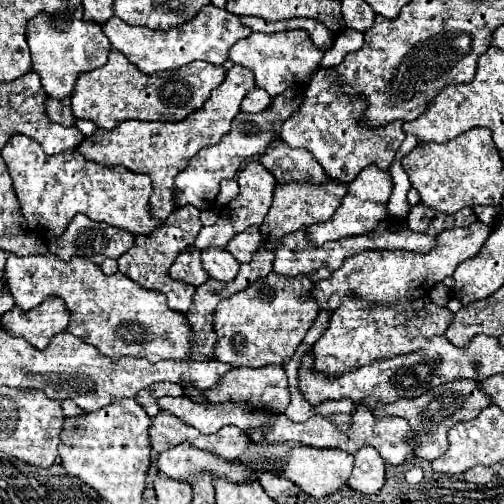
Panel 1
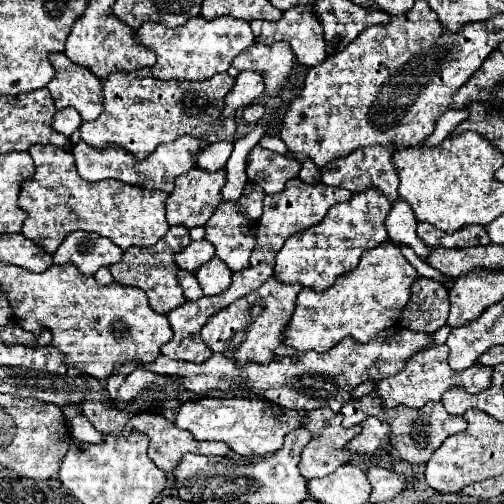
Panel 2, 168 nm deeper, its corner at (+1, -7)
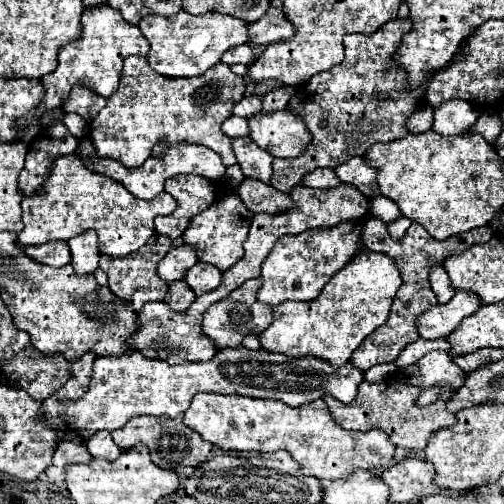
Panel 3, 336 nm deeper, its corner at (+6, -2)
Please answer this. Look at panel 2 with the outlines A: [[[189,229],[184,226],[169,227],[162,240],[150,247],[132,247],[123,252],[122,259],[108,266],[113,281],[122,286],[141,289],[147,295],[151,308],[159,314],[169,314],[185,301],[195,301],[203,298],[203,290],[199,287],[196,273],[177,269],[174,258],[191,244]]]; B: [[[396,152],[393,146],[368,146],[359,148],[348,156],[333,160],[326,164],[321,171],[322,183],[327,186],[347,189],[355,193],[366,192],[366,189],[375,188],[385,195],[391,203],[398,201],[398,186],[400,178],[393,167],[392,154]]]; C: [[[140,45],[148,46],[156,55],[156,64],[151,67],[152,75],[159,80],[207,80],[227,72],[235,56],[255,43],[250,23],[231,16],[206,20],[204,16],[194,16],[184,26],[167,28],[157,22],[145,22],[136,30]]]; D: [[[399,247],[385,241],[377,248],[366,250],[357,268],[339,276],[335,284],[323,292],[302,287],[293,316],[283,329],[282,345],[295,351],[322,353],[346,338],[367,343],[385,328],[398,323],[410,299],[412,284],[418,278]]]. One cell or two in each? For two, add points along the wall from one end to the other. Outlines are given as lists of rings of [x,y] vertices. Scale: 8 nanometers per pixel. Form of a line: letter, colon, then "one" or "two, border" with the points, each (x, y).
A: two, border (178, 269), (176, 272), (177, 283), (182, 289), (182, 294), (186, 300)
B: one
C: one
D: one

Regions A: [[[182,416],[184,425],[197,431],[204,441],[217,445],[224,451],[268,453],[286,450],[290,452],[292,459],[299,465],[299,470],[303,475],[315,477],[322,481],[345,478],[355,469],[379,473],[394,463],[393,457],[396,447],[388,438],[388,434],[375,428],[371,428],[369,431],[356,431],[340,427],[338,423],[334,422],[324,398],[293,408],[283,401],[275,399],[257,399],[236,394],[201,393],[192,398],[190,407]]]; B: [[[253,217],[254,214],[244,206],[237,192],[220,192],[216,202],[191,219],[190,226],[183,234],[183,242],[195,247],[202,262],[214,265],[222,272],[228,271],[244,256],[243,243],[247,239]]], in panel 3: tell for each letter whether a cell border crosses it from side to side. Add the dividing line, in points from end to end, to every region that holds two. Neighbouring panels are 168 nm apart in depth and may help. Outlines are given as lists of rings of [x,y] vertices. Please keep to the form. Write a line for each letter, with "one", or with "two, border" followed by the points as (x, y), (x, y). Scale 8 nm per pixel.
A: one
B: one

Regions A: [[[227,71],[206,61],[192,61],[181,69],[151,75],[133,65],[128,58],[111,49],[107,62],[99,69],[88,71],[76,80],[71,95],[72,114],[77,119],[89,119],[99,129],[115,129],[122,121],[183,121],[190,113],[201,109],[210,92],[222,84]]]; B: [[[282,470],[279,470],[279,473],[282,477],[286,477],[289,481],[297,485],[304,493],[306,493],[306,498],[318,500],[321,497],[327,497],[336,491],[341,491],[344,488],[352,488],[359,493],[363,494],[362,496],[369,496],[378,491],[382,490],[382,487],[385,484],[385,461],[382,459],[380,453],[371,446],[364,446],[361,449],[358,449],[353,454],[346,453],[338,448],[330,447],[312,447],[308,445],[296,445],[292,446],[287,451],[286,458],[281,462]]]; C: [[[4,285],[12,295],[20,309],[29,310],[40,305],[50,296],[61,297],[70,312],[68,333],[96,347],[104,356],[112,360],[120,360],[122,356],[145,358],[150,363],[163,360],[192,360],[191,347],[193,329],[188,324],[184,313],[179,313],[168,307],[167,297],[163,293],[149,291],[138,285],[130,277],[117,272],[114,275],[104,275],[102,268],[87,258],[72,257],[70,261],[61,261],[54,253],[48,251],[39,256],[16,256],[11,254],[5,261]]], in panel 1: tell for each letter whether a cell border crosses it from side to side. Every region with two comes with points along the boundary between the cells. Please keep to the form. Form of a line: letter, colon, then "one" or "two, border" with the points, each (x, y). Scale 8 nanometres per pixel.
A: one
B: two, border (353, 454), (353, 464), (350, 474), (346, 479), (346, 487)
C: one

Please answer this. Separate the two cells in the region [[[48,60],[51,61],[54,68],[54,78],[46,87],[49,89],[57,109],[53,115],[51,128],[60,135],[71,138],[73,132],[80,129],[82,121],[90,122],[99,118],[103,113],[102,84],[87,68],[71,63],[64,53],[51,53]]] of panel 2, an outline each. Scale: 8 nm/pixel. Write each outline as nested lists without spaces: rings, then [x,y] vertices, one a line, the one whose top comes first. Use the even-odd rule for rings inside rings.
[[[64,53],[48,56],[54,68],[54,78],[47,84],[56,109],[75,108],[84,122],[103,113],[103,90],[100,80],[87,68],[71,63]]]
[[[75,108],[57,109],[57,112],[53,115],[51,122],[51,128],[66,138],[71,138],[71,135],[78,128],[80,129],[82,124],[81,115],[75,111]]]

